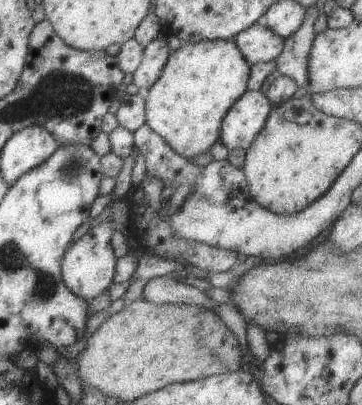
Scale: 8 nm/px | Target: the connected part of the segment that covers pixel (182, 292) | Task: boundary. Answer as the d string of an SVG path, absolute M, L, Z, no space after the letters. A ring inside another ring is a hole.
M168 275L147 280L142 290L142 299L156 305L186 304L205 309L211 308L210 305L215 303L206 292L200 292L198 288L176 282Z

